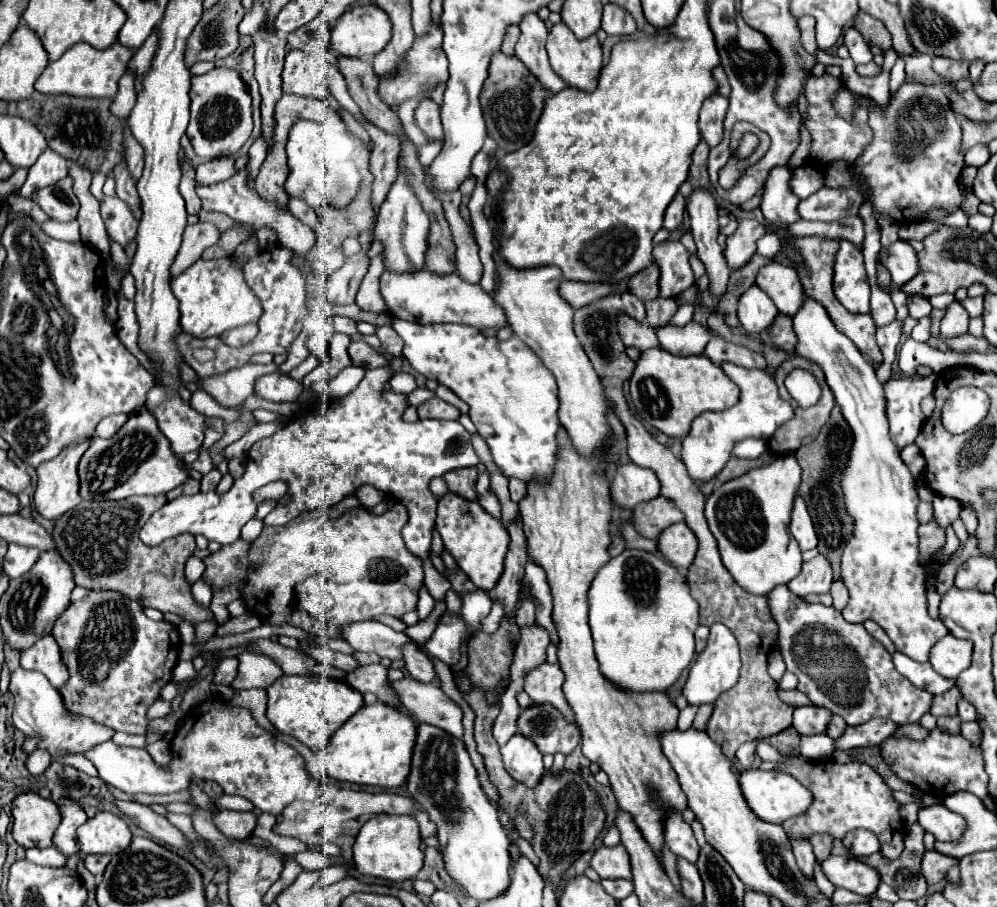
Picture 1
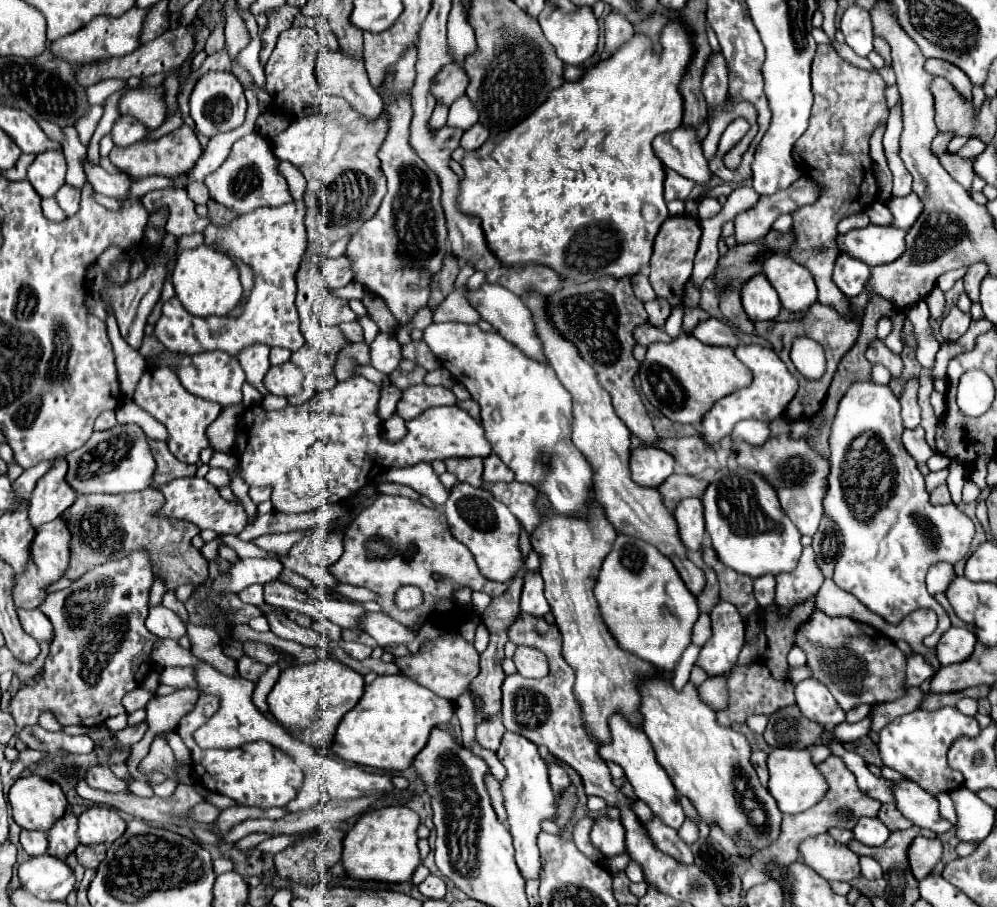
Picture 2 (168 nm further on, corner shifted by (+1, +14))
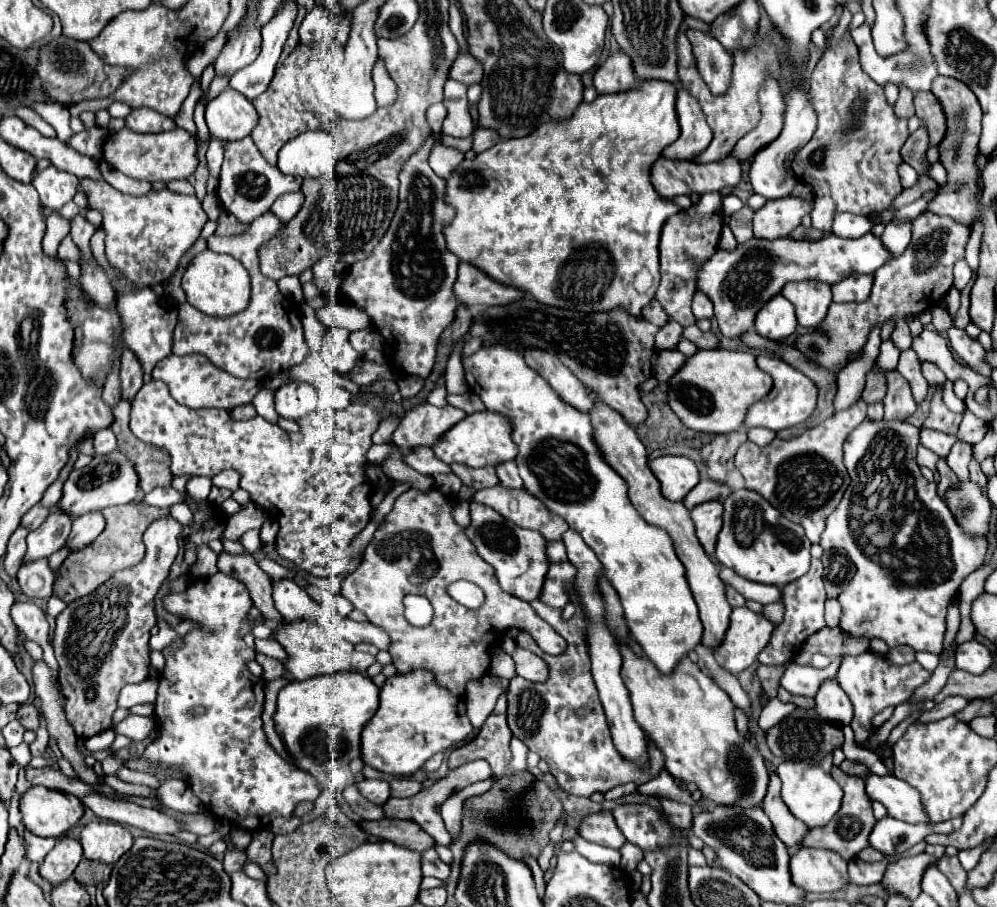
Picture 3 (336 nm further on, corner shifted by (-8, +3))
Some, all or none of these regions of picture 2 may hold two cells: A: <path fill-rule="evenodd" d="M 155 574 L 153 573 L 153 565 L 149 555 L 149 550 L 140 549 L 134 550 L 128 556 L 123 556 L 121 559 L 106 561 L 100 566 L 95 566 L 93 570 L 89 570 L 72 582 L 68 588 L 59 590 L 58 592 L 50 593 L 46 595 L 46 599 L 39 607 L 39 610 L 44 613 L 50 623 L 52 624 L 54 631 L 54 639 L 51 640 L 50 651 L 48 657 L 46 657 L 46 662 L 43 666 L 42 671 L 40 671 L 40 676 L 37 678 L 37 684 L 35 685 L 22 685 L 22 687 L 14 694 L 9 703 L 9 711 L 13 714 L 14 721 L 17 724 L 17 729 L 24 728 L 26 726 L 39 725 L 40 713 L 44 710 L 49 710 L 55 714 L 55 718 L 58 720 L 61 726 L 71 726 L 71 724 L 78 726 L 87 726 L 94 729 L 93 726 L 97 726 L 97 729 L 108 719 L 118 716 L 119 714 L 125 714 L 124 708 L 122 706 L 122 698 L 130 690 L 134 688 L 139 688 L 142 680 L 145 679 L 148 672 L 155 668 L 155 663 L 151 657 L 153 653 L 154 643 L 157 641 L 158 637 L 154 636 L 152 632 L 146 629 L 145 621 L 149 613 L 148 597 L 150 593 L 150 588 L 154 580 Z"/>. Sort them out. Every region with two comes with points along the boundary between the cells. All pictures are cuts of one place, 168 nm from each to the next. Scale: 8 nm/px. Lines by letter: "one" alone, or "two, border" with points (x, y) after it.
A: one

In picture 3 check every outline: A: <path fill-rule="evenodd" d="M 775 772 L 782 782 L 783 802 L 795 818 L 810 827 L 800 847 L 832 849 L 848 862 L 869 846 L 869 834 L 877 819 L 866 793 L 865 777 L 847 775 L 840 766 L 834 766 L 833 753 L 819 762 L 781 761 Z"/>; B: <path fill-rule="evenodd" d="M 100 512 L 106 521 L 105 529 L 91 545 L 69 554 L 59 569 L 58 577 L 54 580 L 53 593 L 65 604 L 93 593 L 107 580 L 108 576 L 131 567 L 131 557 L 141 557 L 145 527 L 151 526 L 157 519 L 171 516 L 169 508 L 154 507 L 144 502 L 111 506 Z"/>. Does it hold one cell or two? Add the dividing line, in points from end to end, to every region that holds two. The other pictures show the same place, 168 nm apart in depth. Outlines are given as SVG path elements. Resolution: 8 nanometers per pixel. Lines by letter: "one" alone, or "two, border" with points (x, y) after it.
A: two, border (834, 766), (830, 773), (843, 793), (841, 803), (838, 810), (825, 824), (810, 828)
B: one

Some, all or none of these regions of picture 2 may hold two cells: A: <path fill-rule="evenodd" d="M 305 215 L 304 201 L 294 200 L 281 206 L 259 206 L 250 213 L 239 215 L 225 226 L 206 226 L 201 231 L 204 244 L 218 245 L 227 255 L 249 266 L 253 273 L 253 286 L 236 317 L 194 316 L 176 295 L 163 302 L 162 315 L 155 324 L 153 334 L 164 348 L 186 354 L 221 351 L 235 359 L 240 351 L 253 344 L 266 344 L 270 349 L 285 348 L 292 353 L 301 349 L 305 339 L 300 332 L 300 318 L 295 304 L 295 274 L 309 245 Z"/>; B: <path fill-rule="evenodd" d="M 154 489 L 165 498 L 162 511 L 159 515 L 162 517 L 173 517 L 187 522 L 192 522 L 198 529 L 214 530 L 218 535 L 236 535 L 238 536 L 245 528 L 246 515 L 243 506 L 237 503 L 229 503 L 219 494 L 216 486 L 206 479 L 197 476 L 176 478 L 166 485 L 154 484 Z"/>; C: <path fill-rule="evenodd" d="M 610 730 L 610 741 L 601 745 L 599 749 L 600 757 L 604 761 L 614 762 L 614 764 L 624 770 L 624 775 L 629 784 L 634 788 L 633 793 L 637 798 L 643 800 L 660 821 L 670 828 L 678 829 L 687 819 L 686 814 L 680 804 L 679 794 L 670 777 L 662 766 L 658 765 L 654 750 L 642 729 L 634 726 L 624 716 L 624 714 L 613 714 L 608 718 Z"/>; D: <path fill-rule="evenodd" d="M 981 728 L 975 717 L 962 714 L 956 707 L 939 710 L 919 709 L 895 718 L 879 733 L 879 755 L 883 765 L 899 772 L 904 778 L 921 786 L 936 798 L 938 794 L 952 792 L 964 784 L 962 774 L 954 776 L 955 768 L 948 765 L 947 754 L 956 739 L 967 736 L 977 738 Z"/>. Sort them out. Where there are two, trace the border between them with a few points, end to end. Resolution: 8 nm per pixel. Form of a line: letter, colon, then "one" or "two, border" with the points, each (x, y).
A: one
B: one
C: one
D: one

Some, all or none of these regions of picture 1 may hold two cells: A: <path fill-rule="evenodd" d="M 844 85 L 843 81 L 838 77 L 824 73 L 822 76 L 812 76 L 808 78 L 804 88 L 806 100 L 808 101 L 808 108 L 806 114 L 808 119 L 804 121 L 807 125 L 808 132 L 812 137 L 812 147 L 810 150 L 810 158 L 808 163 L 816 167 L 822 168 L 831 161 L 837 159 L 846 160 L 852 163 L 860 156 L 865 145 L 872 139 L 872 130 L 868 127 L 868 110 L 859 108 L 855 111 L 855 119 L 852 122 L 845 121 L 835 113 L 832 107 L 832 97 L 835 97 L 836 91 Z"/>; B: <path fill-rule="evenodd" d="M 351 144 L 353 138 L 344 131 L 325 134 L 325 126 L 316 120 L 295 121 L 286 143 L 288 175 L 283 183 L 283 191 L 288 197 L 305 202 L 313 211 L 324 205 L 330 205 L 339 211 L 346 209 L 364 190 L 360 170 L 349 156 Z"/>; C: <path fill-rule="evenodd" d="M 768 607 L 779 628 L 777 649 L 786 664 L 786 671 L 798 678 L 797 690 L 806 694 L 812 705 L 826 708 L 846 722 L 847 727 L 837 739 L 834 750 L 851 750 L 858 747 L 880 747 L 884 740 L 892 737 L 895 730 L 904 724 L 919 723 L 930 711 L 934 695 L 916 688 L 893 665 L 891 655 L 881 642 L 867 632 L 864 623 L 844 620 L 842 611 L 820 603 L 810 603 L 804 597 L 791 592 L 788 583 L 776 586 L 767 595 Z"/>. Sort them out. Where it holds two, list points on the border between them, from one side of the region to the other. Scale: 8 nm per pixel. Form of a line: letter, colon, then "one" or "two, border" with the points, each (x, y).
A: one
B: one
C: two, border (847, 725), (856, 725), (871, 718), (882, 717), (891, 719), (898, 726)

